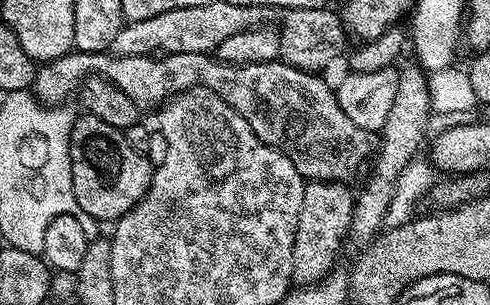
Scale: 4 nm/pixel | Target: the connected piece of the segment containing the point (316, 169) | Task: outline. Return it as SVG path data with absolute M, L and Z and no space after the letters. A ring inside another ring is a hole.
M73 50L54 61L43 63L36 71L32 92L45 105L61 105L72 92L80 86L80 80L86 77L100 77L114 84L124 92L136 107L142 112L148 108L157 109L168 99L192 87L204 86L214 91L224 102L230 104L250 125L258 140L262 140L268 147L282 152L298 168L298 172L306 180L314 182L346 182L355 183L360 173L363 175L369 169L370 159L374 154L374 142L370 139L369 131L358 128L354 120L350 120L342 112L336 99L336 91L331 85L316 82L317 75L307 70L299 70L297 66L283 60L274 62L259 62L252 65L230 65L221 62L209 53L172 53L161 56L140 55L122 57L111 56L109 53L82 53Z

